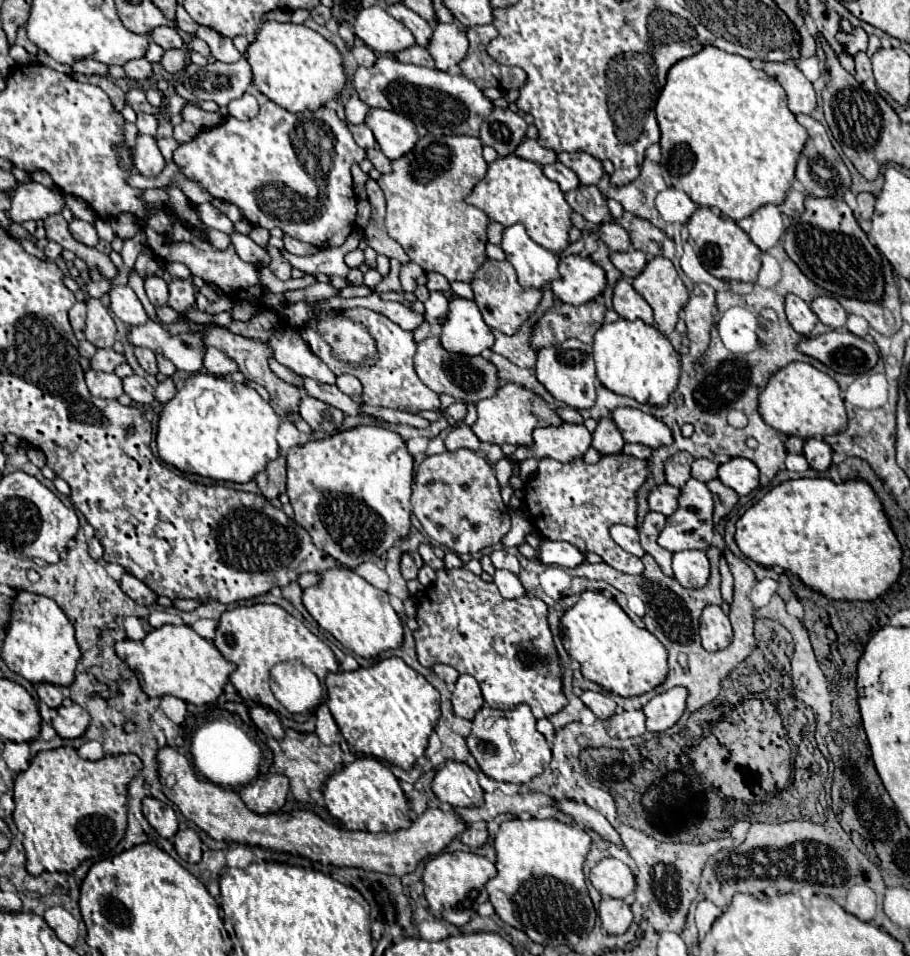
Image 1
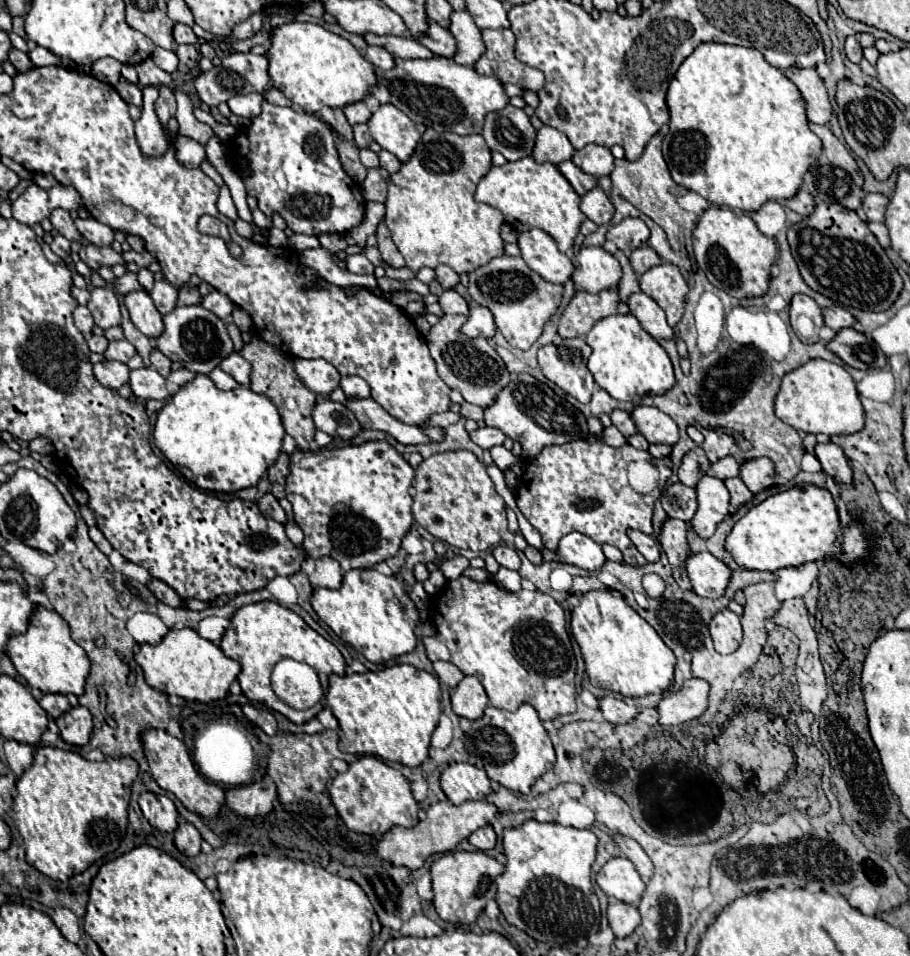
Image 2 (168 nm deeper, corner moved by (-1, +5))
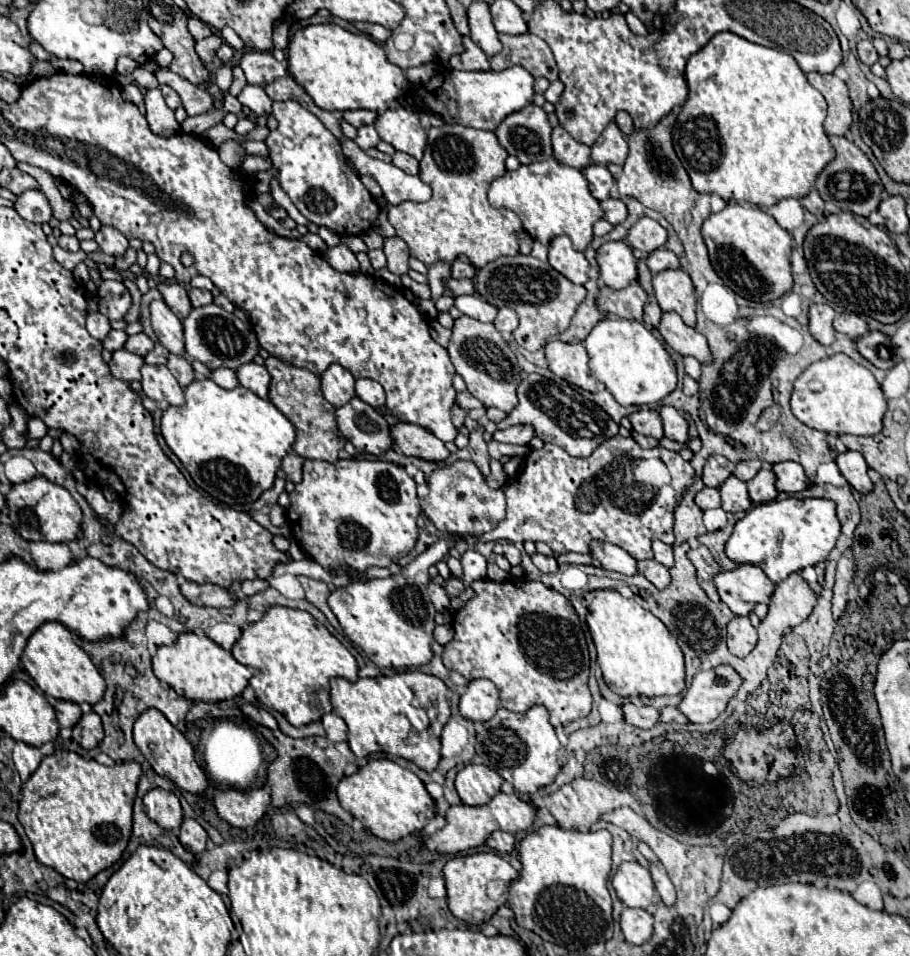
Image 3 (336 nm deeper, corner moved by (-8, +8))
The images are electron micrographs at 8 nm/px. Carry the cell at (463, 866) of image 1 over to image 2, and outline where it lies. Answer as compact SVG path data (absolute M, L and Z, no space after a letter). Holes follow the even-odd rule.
M450 851L432 863L432 889L434 889L434 907L440 919L458 925L470 925L484 911L486 903L496 895L496 877L504 871L496 859L488 857L484 851Z

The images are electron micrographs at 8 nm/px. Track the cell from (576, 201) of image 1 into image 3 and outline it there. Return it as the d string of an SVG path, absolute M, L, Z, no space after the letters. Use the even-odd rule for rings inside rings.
M607 198L601 200L601 208L605 212L605 220L611 224L621 224L627 218L627 206L619 198Z

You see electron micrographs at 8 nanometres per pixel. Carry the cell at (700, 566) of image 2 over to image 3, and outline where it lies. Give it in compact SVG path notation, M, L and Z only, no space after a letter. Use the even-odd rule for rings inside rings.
M741 564L735 570L719 570L713 576L719 598L733 614L747 616L757 602L767 604L775 584L757 568Z

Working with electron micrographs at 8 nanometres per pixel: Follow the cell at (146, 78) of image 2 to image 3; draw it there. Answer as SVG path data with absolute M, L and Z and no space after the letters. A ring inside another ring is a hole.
M159 68L155 72L155 78L159 84L171 86L181 96L187 116L199 116L199 114L205 114L213 108L213 98L205 90L191 84L187 78L171 72L169 68Z

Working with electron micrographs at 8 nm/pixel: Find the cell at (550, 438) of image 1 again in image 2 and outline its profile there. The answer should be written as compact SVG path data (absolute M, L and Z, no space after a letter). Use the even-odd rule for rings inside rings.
M612 425L612 427L608 427L608 429L604 429L604 433L600 435L602 439L604 439L604 443L608 443L608 445L612 445L612 447L622 447L622 445L626 445L628 441L626 441L626 437Z

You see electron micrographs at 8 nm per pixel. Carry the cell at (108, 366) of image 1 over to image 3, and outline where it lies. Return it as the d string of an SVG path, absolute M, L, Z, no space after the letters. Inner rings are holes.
M143 332L141 334L135 334L135 336L129 336L125 346L123 346L127 352L133 352L137 356L145 356L151 348L153 348L153 340L149 340Z

